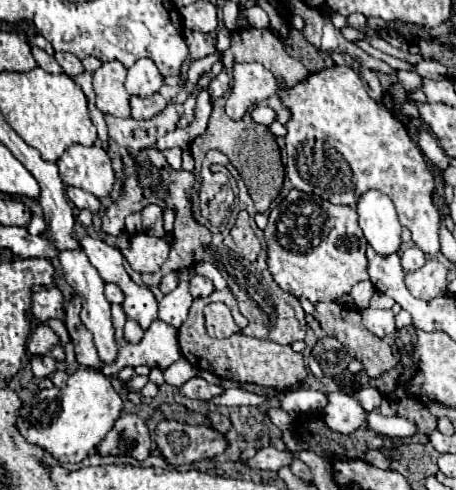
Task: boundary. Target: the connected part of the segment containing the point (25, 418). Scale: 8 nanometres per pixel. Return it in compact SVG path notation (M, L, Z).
M79 367L69 375L65 389L43 389L31 401L23 403L17 427L23 437L53 453L59 463L79 463L97 449L99 441L113 429L123 411L123 399L111 385L111 379L101 369Z

